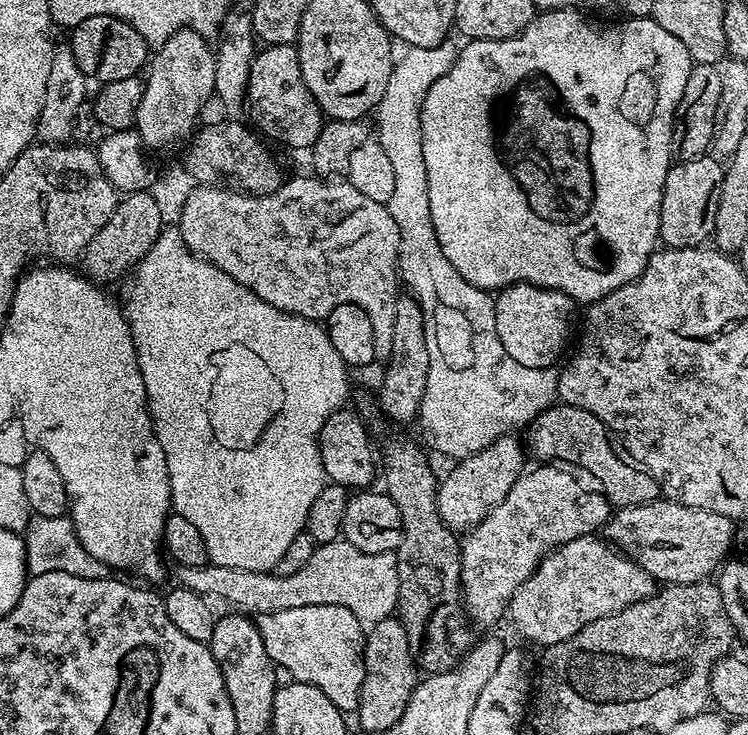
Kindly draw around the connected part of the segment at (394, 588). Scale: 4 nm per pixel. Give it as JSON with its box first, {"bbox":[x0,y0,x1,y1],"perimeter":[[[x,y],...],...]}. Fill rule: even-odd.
{"bbox":[178,538,398,626],"perimeter":[[[343,538],[319,545],[312,551],[310,558],[306,558],[302,570],[294,570],[294,574],[285,576],[277,576],[272,572],[238,570],[234,566],[218,566],[211,562],[204,568],[180,568],[178,574],[180,574],[179,583],[185,588],[194,590],[200,596],[211,598],[213,601],[225,600],[226,603],[233,604],[236,607],[233,609],[241,613],[259,616],[278,610],[294,610],[294,606],[333,604],[346,606],[346,610],[350,610],[350,614],[354,614],[354,618],[358,618],[361,625],[371,626],[393,615],[398,602],[398,566],[395,552],[366,554],[358,550],[358,546],[350,546],[350,542]]]}

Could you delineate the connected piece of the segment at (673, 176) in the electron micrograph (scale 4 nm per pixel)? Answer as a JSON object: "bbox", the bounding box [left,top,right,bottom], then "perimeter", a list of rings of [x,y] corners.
{"bbox":[660,154,725,248],"perimeter":[[[712,154],[680,160],[668,169],[660,203],[660,240],[667,247],[698,248],[713,235],[724,171],[725,165]]]}

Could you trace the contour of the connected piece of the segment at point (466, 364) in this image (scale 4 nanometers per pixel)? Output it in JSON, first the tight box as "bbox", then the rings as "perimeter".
{"bbox":[374,42,558,462],"perimeter":[[[452,42],[429,48],[408,48],[405,56],[393,63],[390,82],[386,82],[386,94],[382,94],[382,102],[378,102],[374,117],[376,128],[380,131],[378,142],[386,150],[386,158],[390,158],[390,170],[394,170],[394,194],[390,194],[390,202],[386,207],[400,235],[398,276],[403,283],[405,280],[412,287],[409,288],[411,295],[420,301],[420,309],[424,311],[426,346],[430,350],[430,370],[420,403],[418,425],[424,431],[423,443],[433,453],[436,451],[444,456],[453,456],[451,459],[459,462],[473,452],[490,446],[498,438],[515,433],[515,428],[523,424],[524,427],[531,425],[537,416],[557,403],[558,372],[555,367],[522,366],[522,362],[514,362],[514,358],[506,354],[498,338],[495,299],[485,289],[466,282],[466,278],[462,278],[462,274],[458,274],[458,270],[446,262],[446,254],[442,254],[442,246],[438,246],[438,234],[434,234],[434,222],[430,218],[430,194],[426,186],[426,158],[422,158],[420,115],[422,102],[430,86],[442,78],[450,66],[454,66],[457,51],[457,45],[452,45]]]}

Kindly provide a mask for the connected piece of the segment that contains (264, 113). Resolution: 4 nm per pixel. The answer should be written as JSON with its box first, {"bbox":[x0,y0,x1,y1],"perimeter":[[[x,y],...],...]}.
{"bbox":[246,44,326,149],"perimeter":[[[269,44],[257,51],[250,66],[246,108],[249,115],[252,114],[251,123],[269,141],[277,140],[292,148],[311,149],[326,123],[326,117],[320,111],[314,94],[310,94],[302,78],[302,66],[298,62],[295,44]]]}

